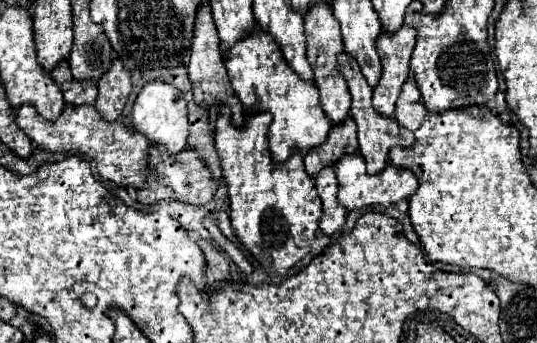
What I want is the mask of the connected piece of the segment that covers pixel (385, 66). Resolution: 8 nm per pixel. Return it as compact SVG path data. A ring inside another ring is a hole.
M402 24L398 32L382 30L378 36L376 48L382 62L382 76L378 86L374 88L372 102L382 116L394 116L394 104L410 72L408 64L414 44L416 44L416 30L406 24Z

